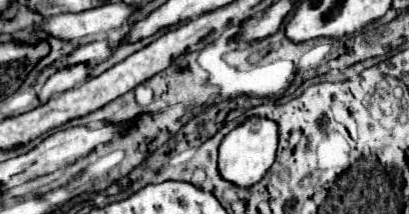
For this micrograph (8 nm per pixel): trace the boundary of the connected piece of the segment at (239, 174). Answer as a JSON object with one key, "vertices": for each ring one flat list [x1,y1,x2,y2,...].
{"vertices":[[251,117,247,119,243,125,239,125,237,129,233,129,229,135,225,135,225,139,219,145,219,175,237,185,237,187,251,187,255,183,259,183,263,179,263,175,267,173,267,169,273,165,275,161,275,151,277,151,277,125,269,119,259,119,259,117]]}

